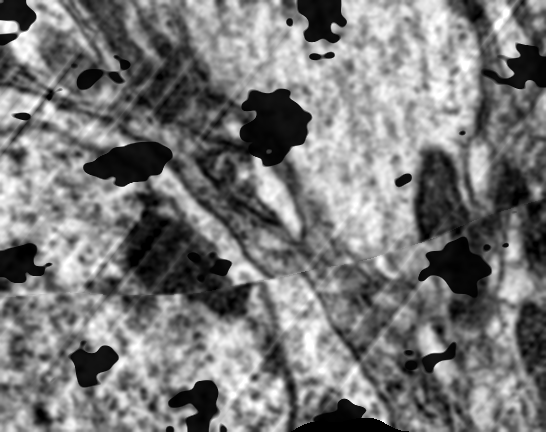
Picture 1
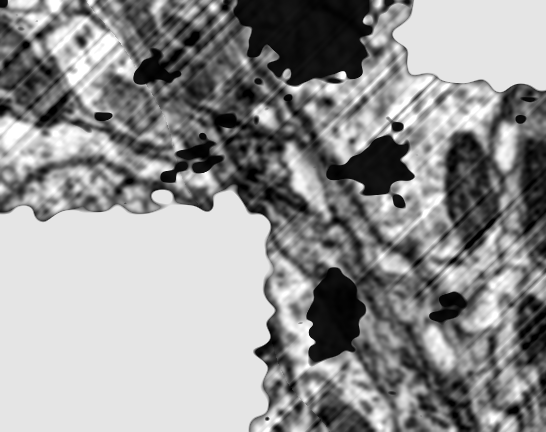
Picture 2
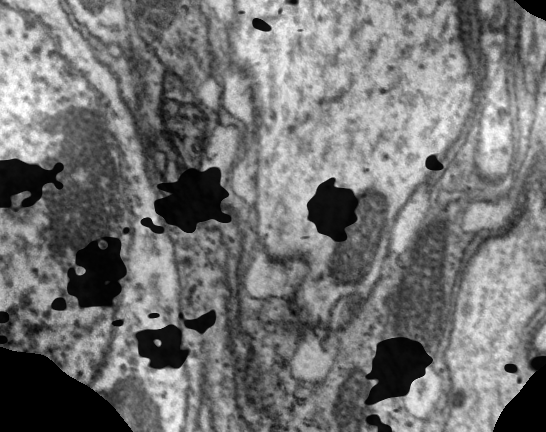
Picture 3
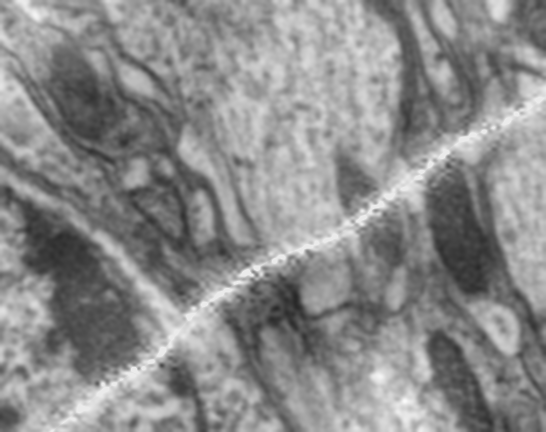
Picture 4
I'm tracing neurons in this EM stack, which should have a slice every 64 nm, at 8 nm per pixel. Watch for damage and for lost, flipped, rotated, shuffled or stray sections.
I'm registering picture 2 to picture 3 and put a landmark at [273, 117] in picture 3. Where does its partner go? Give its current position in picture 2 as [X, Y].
[333, 107]

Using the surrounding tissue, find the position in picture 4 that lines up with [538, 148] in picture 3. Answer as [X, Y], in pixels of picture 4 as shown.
[487, 73]

